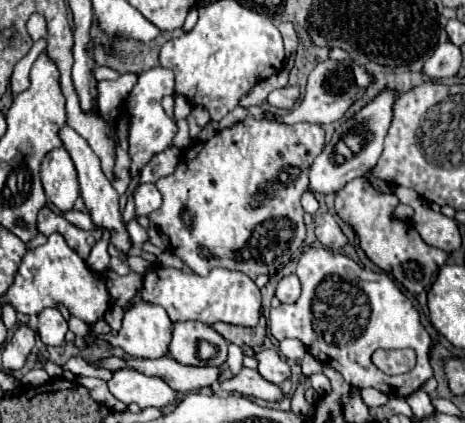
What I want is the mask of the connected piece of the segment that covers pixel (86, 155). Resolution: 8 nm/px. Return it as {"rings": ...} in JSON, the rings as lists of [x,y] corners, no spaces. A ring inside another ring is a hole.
{"rings":[[[68,125],[60,129],[60,139],[62,143],[66,143],[66,151],[70,153],[74,165],[76,165],[76,171],[78,171],[78,181],[80,181],[80,195],[86,203],[86,209],[90,211],[90,217],[96,225],[96,229],[100,231],[110,231],[110,243],[120,249],[120,251],[130,251],[132,247],[132,241],[130,241],[130,235],[126,231],[126,223],[122,219],[122,211],[120,211],[120,203],[118,203],[118,193],[116,189],[110,185],[110,181],[106,179],[106,175],[102,173],[102,167],[100,167],[100,161],[98,157],[94,155],[94,151],[90,149],[90,145],[86,143],[84,137],[80,137],[78,133],[74,133],[74,129],[70,129]]]}

